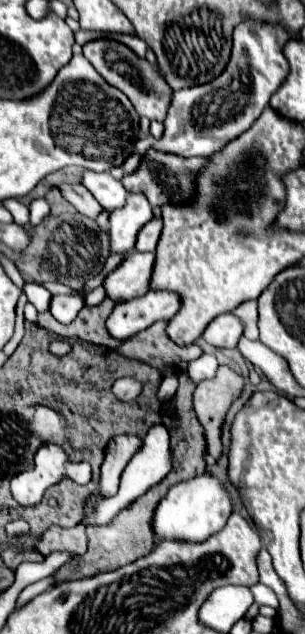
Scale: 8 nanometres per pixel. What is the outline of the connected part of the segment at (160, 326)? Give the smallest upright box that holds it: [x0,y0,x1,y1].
[116,320,203,372]

